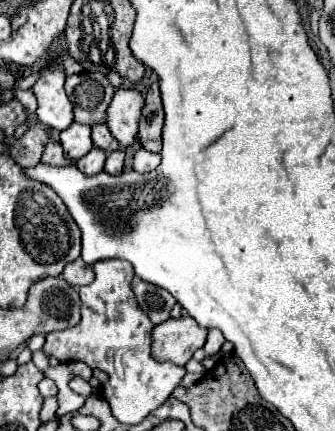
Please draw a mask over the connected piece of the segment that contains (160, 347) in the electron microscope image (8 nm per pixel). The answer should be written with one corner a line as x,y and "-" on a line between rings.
192,317
168,319
152,331
152,355
156,361
170,361
176,365
186,365
194,351
204,347
206,329
202,329

